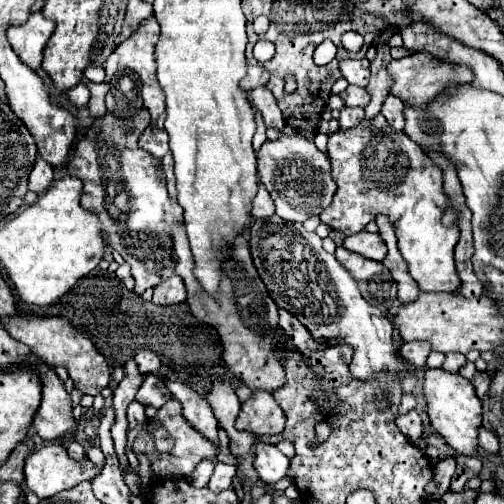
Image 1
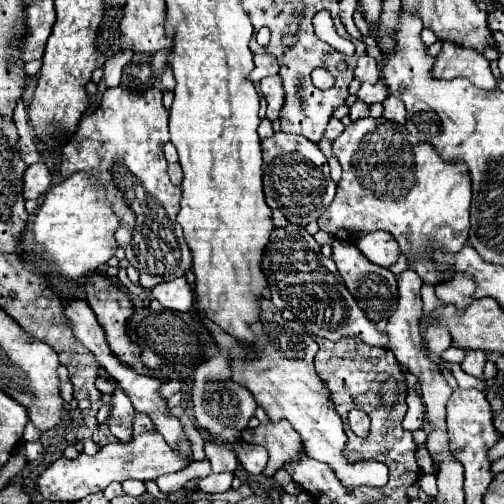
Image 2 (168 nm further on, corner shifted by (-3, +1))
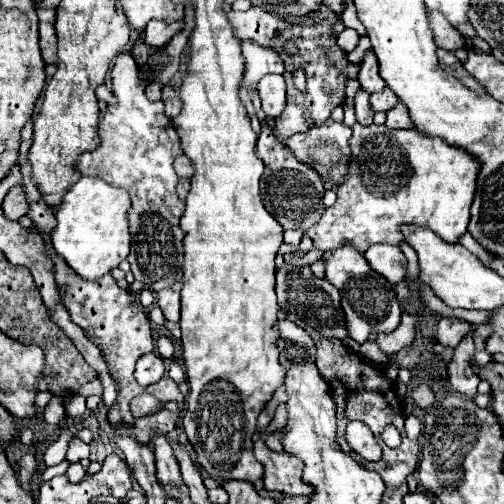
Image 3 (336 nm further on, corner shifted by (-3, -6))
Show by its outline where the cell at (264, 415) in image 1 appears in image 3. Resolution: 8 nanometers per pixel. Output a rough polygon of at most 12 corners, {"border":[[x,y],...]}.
{"border":[[255,442],[265,466],[265,490],[311,496],[303,482],[303,460]]}

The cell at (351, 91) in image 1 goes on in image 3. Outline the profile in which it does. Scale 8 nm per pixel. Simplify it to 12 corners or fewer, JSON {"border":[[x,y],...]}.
{"border":[[389,88],[369,96],[375,112],[395,106],[395,94]]}

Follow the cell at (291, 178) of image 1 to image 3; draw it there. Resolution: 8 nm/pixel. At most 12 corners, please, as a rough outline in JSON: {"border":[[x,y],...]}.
{"border":[[267,126],[261,198],[283,228],[309,230],[325,212],[323,178]]}

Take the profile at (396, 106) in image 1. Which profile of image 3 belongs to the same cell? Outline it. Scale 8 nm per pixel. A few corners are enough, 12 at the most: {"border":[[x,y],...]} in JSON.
{"border":[[403,104],[387,110],[387,128],[411,128]]}

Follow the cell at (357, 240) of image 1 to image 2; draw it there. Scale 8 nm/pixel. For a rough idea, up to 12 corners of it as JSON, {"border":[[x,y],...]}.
{"border":[[373,231],[357,241],[369,261],[387,269],[401,253],[391,233]]}

